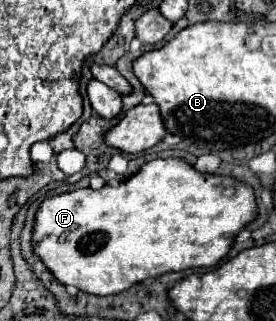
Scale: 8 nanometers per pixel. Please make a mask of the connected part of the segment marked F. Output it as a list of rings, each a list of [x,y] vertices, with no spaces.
[[[178,157],[152,159],[120,185],[106,185],[100,191],[76,189],[46,199],[36,215],[36,255],[64,285],[74,285],[92,295],[112,295],[132,285],[170,271],[218,265],[236,241],[236,235],[258,217],[254,189],[228,175],[200,173]]]

